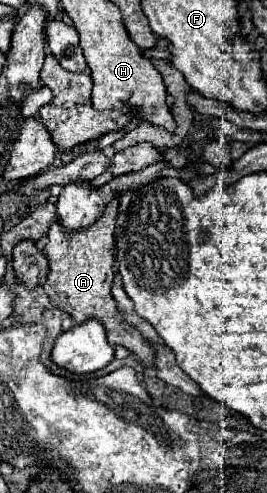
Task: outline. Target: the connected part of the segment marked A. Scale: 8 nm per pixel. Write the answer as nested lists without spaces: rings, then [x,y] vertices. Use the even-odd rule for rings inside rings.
[[[113,198],[99,220],[91,224],[89,228],[79,228],[73,232],[67,232],[59,220],[55,220],[47,234],[47,244],[43,248],[43,254],[49,260],[49,276],[43,284],[45,294],[49,296],[53,306],[59,306],[63,312],[71,314],[75,324],[83,322],[85,318],[97,318],[107,328],[109,342],[121,344],[127,350],[131,350],[143,366],[153,364],[153,350],[141,336],[141,332],[135,332],[131,324],[127,324],[117,310],[117,304],[111,296],[111,284],[113,284],[113,230],[117,220],[117,208],[119,198]]]

